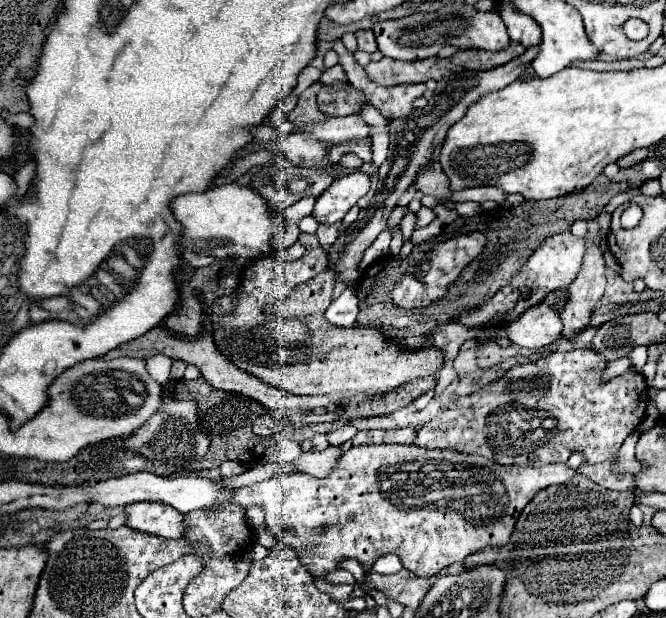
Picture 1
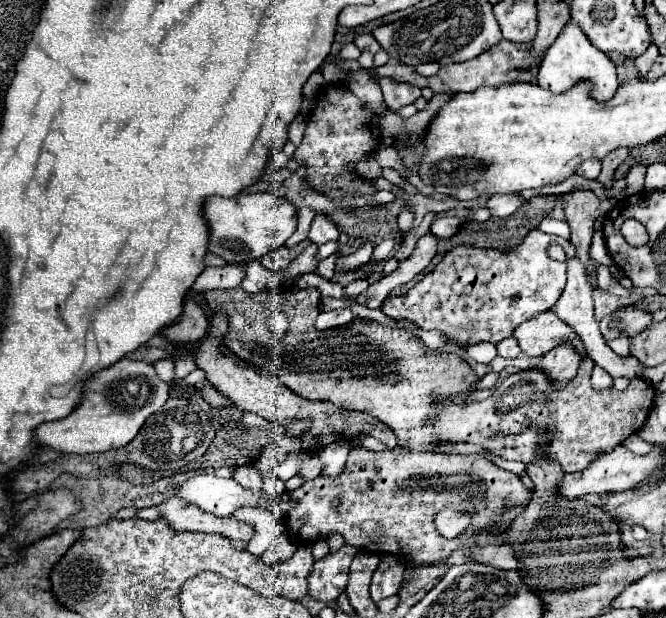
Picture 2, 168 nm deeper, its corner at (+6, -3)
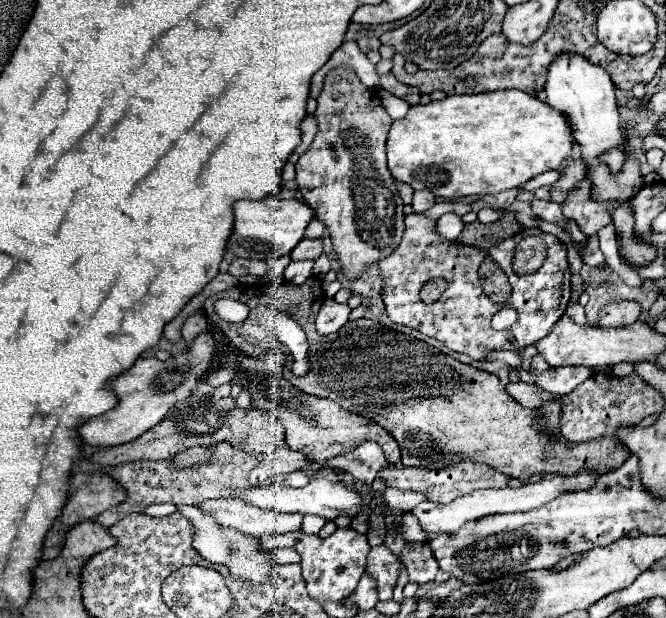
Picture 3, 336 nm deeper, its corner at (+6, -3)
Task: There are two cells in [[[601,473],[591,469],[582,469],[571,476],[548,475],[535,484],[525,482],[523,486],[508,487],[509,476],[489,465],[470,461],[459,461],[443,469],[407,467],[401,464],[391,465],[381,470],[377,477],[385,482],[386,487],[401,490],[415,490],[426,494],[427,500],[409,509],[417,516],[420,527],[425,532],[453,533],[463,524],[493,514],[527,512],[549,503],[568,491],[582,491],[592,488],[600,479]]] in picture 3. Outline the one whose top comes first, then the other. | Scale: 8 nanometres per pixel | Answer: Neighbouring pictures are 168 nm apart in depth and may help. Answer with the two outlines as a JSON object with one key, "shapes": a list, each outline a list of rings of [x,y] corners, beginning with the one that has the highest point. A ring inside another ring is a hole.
{"shapes":[[[[459,461],[443,469],[426,469],[407,467],[401,464],[391,465],[381,470],[377,477],[385,482],[386,487],[401,490],[415,490],[426,494],[431,502],[444,504],[452,502],[459,496],[464,496],[478,489],[499,489],[508,487],[509,476],[497,471],[489,465],[470,461]]],[[[582,469],[581,472],[573,473],[571,476],[548,475],[535,484],[525,482],[521,487],[478,489],[444,504],[437,504],[427,499],[414,506],[414,508],[409,509],[408,512],[417,516],[420,527],[425,532],[431,532],[431,534],[439,532],[453,533],[462,528],[463,524],[470,521],[481,520],[481,518],[493,514],[527,512],[527,510],[533,510],[533,508],[538,508],[542,504],[557,499],[558,496],[568,491],[590,489],[594,486],[594,483],[597,483],[600,476],[601,473],[593,472],[591,469]]]]}

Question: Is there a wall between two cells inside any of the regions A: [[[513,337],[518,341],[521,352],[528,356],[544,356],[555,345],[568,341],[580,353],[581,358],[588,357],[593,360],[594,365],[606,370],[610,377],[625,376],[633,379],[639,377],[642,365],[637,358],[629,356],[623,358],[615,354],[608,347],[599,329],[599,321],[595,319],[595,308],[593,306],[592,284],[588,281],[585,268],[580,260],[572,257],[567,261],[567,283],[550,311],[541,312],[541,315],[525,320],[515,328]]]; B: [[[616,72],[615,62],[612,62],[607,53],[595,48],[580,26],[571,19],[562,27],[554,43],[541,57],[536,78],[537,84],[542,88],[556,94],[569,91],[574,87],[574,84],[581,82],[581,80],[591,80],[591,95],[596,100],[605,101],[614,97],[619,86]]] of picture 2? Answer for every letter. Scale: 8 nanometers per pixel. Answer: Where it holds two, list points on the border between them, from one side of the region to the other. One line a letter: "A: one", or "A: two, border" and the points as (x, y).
A: two, border (550, 311), (553, 311), (573, 330), (587, 356)
B: one

